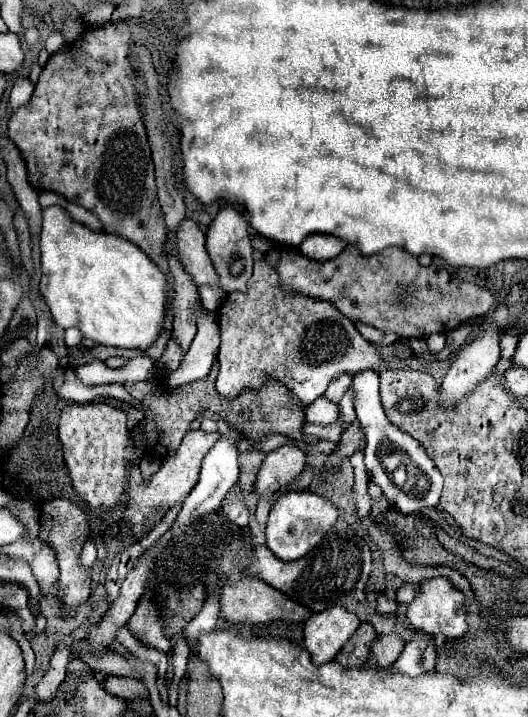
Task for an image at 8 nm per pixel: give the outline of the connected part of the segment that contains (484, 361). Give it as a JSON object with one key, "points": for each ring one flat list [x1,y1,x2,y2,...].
{"points":[[486,330,480,338,466,344,442,382,442,400,452,406,484,380,500,360,500,332]]}

